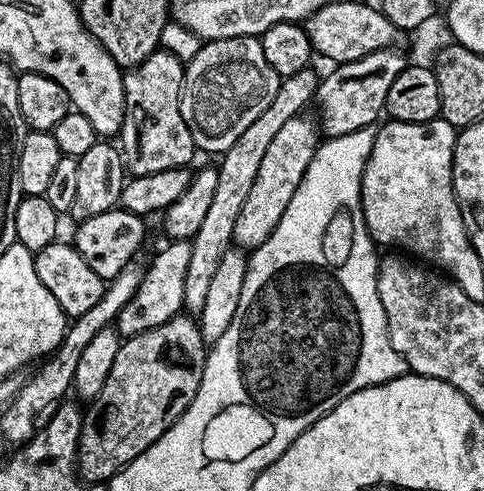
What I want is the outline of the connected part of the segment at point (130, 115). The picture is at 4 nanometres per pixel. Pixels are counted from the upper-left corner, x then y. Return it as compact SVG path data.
M158 49L138 67L126 70L124 76L125 120L121 129L125 134L120 136L119 147L128 174L163 173L163 169L192 164L195 156L193 138L181 112L181 84L185 81L185 63L171 53Z

